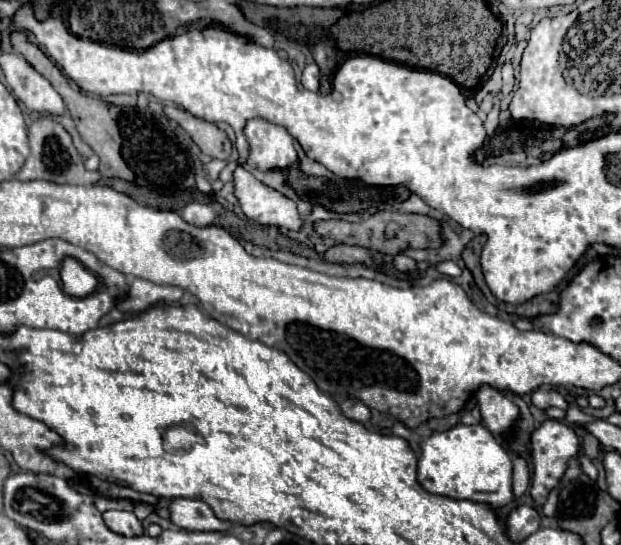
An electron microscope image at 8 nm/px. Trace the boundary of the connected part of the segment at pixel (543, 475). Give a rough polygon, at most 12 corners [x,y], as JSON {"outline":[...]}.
{"outline":[[546,419],[530,435],[530,495],[538,507],[560,483],[580,441]]}

